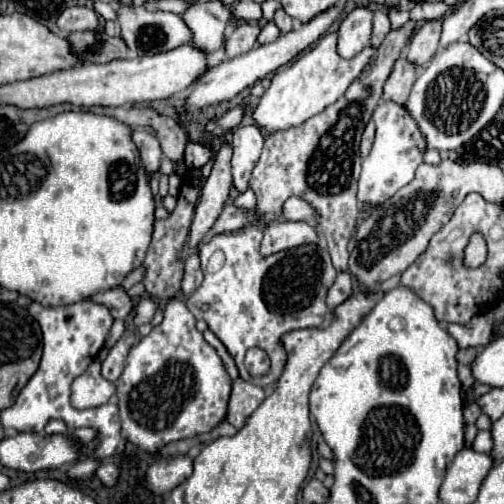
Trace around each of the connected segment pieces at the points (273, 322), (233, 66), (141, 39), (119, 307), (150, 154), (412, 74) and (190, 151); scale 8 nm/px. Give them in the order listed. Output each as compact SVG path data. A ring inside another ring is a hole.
M246 227L240 233L216 235L208 243L202 243L198 255L202 259L204 279L202 285L186 299L188 309L196 319L204 319L216 337L226 345L234 357L240 377L244 381L268 387L278 381L286 365L286 349L282 347L282 335L294 329L320 327L324 323L326 293L334 283L336 269L332 267L326 247L300 245L284 253L270 257L260 255L258 227ZM210 303L208 311L200 307ZM250 347L260 347L268 353L272 369L264 377L252 377L246 373L244 355Z
M332 7L320 15L316 15L312 21L300 25L298 29L290 31L288 35L280 35L276 41L268 43L268 45L260 45L254 47L252 51L238 55L234 59L224 59L220 65L216 67L208 67L190 87L188 95L186 95L186 109L204 109L222 101L228 101L232 97L236 97L240 91L244 91L246 87L252 87L258 79L264 79L268 73L274 73L276 69L280 69L282 65L290 63L298 53L302 53L306 47L310 47L322 33L326 33L326 29L332 25L332 21L336 19L338 9Z
M118 5L116 13L118 13L120 37L124 39L128 49L134 51L136 55L164 53L192 41L192 31L186 27L180 15L168 11L148 11L146 7L136 7L136 5Z
M120 287L102 291L102 293L94 293L94 297L90 297L90 301L100 303L100 305L106 305L110 309L110 313L112 313L114 319L124 319L132 311L132 307L134 307L132 299Z
M138 129L132 133L132 139L134 139L136 147L140 149L140 159L142 159L146 173L148 173L148 179L150 179L160 169L160 159L162 159L160 143L154 135L138 131Z
M402 53L400 59L394 63L394 69L392 69L392 73L390 73L390 77L388 77L386 85L384 85L382 99L404 105L416 77L418 77L418 65L408 61L406 55Z
M188 143L186 145L186 153L184 153L184 163L188 169L196 169L202 167L204 163L208 163L212 157L212 149L206 143Z

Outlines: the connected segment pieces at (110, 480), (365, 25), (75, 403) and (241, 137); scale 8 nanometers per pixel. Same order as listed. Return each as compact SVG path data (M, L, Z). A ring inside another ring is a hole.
M102 463L102 465L96 469L96 477L98 477L104 485L112 487L112 485L118 481L118 467L116 467L116 463Z
M366 7L350 11L338 29L338 55L350 59L358 55L368 43L372 33L372 11Z
M92 361L88 369L72 383L72 407L90 409L108 403L116 393L116 387L100 375L100 361Z
M256 125L238 127L232 133L232 147L234 147L232 175L238 193L244 193L248 189L248 181L252 177L254 165L258 163L262 145L264 145L264 137Z

